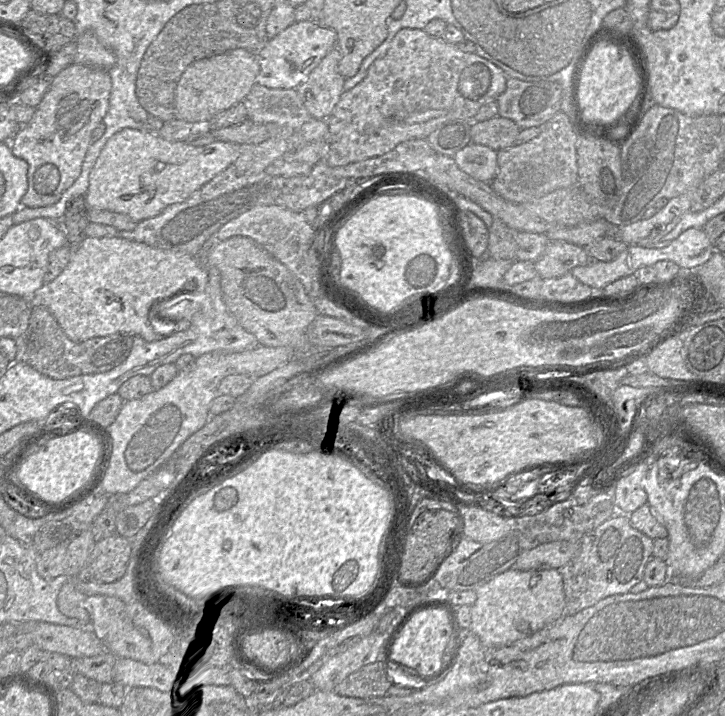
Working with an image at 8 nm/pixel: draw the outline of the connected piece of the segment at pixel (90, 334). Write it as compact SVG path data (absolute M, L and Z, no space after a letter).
M85 237L78 245L71 246L70 260L65 269L53 281L43 284L35 291L30 305L48 308L67 337L74 342L115 333L139 335L144 340L153 342L190 327L191 321L188 319L195 313L190 311L179 321L162 319L156 313L155 303L177 295L191 282L195 283L196 289L186 294L194 297L196 293L204 292L208 282L208 272L201 266L199 257L155 248L121 237Z

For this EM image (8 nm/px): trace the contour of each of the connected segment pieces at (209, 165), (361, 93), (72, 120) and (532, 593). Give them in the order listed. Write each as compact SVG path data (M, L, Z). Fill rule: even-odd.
M125 128L112 135L89 174L85 203L89 208L129 216L135 222L159 215L168 205L183 202L193 192L232 165L240 144L215 140L204 146L168 141L143 129Z
M403 28L394 36L387 53L368 68L366 77L354 88L344 91L326 119L329 129L325 162L330 167L345 166L364 159L381 156L398 144L411 139L427 139L447 121L473 121L481 106L495 101L506 89L504 71L475 53L461 51L443 37L432 37L424 29ZM439 110L440 116L426 122L409 124L405 118L413 112Z
M71 64L51 78L32 119L13 136L10 149L28 164L28 188L21 206L38 208L56 203L78 178L91 132L106 115L112 88L108 71L83 64Z
M509 569L497 575L492 580L479 587L477 590L475 590L475 592L476 592L477 599L475 603L471 606L470 631L475 635L477 635L481 640L482 644L487 648L503 647L506 645L510 645L514 642L523 640L535 634L536 632L540 631L541 629L545 628L546 626L552 624L553 622L557 621L562 616L564 616L565 597L564 597L564 590L563 590L563 579L558 569L548 569L548 570L539 570L539 571L520 571L516 569Z

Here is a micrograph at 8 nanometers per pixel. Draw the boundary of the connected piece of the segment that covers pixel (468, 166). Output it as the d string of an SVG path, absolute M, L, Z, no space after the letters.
M470 143L453 159L463 172L482 182L491 183L498 172L497 151L484 145Z

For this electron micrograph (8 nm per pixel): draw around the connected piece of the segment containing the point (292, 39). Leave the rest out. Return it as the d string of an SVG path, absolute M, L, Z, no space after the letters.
M317 21L294 22L276 36L270 38L256 55L260 70L256 84L276 89L296 89L306 82L312 70L337 46L336 32Z

